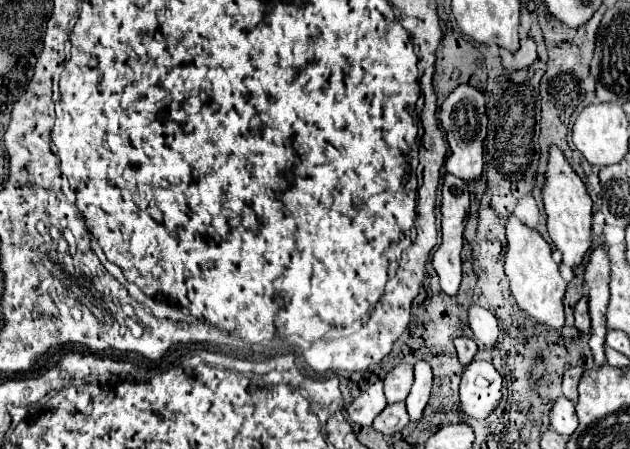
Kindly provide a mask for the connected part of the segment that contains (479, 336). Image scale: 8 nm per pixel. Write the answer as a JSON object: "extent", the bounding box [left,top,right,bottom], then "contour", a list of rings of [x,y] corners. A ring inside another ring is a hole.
{"extent":[468,305,500,349],"contour":[[[478,305],[470,307],[468,317],[470,317],[470,329],[474,331],[476,343],[484,345],[486,349],[496,349],[496,339],[500,333],[496,317],[488,309]]]}

